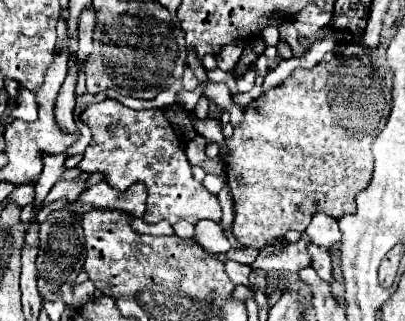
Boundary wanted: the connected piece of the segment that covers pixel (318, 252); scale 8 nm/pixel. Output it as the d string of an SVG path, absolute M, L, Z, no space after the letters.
M309 246L309 254L313 258L313 268L317 270L319 278L325 282L333 280L333 264L331 264L331 254L319 246Z

